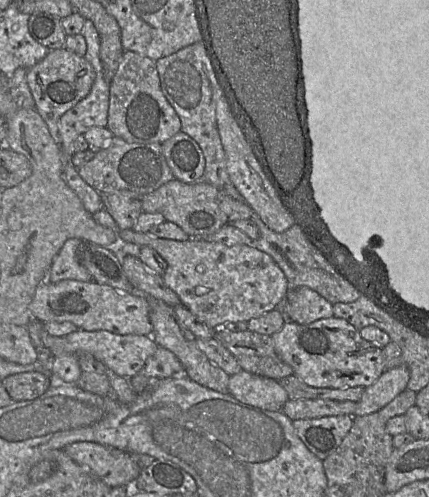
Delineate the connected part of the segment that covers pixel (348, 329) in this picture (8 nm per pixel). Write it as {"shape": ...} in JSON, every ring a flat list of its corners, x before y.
{"shape":[[330,317,309,324,286,320,281,330,271,335,277,355,293,368,293,375,317,388,368,387,385,371,384,350,360,335,360,330,342,318]]}

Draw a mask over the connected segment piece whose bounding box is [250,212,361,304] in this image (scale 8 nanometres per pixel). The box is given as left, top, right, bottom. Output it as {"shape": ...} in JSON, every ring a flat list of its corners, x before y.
{"shape":[[254,212,252,219,258,226,259,238,253,240,253,246,268,255,275,261,285,274,290,288,305,286,320,294,332,304,339,302,349,303,361,295,324,260,320,253,307,241,297,225,291,226,285,232,276,233,270,230]]}

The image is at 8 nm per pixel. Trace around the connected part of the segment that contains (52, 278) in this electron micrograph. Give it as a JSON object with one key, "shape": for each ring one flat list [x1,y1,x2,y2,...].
{"shape":[[70,238,65,241,49,268,49,283,58,283,62,280,93,280,88,270,79,262,77,256,77,250,82,242,77,238]]}

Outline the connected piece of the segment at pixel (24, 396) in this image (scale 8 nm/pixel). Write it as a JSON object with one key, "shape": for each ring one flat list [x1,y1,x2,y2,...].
{"shape":[[36,370,8,375,2,384,13,401,34,400,44,394,54,379]]}

